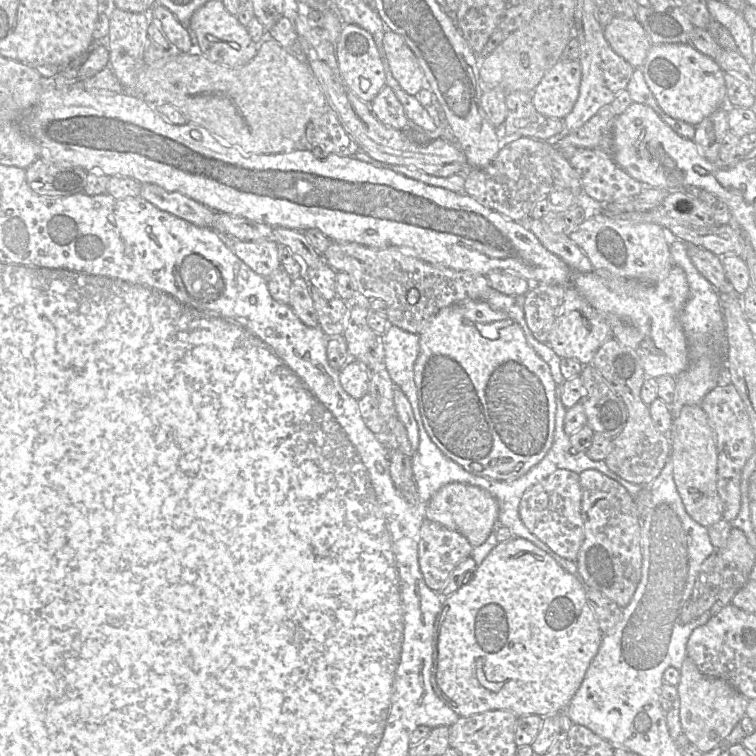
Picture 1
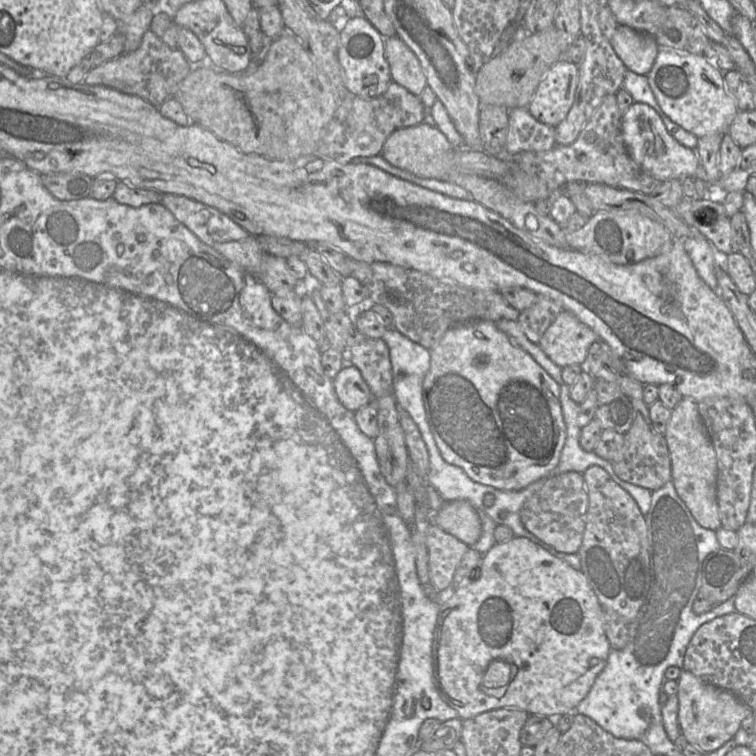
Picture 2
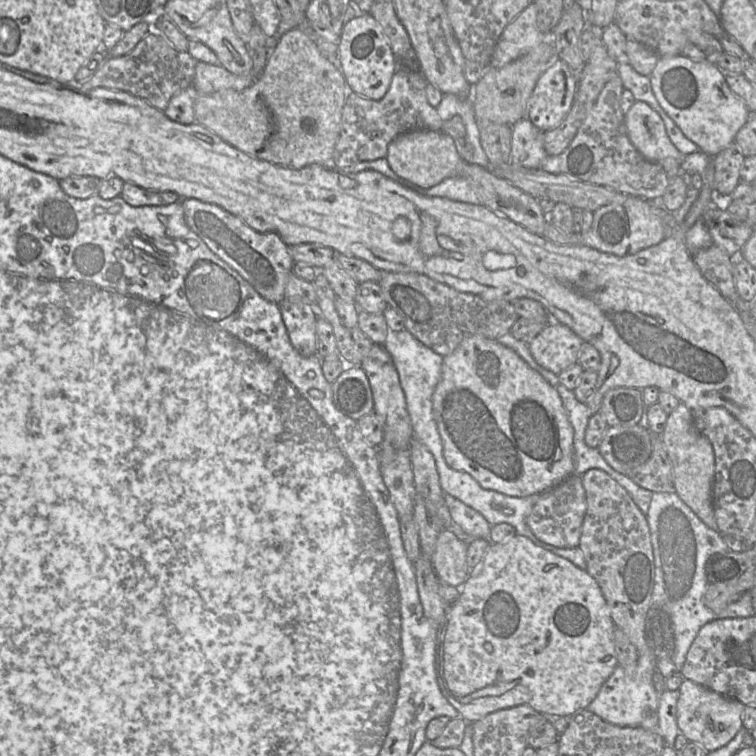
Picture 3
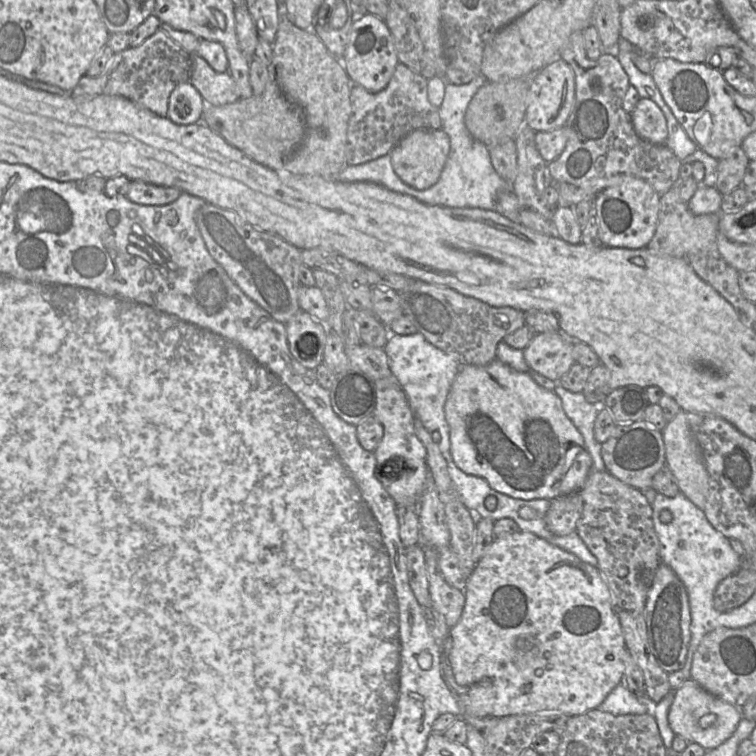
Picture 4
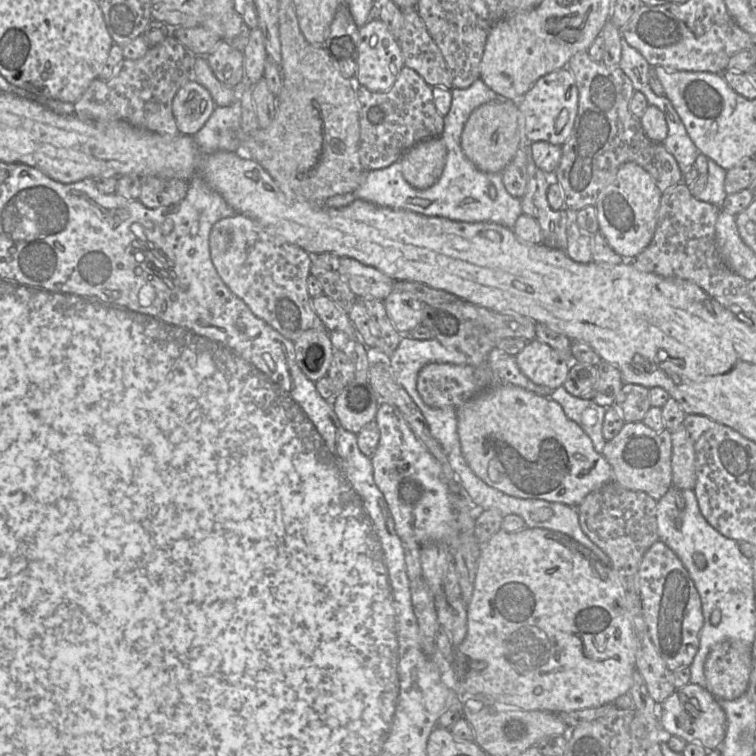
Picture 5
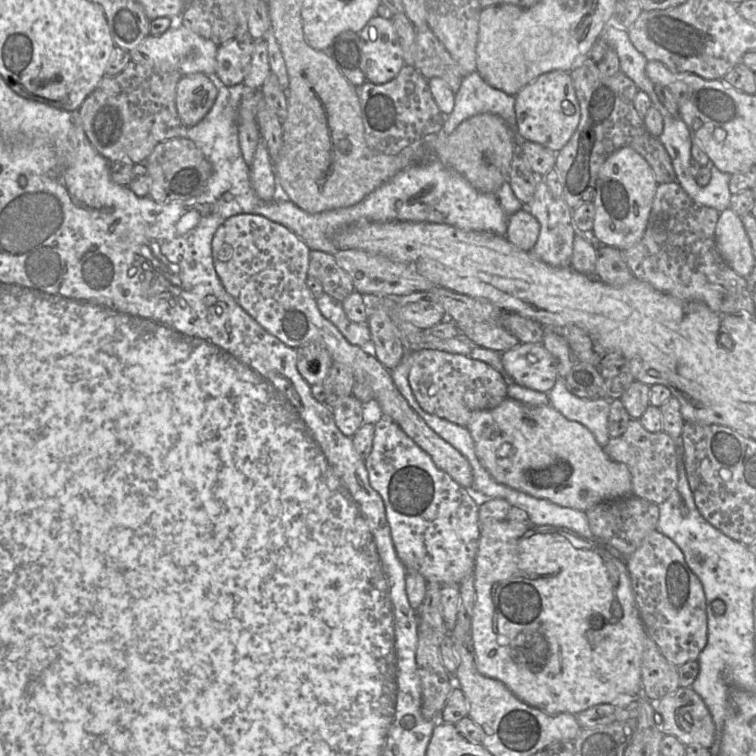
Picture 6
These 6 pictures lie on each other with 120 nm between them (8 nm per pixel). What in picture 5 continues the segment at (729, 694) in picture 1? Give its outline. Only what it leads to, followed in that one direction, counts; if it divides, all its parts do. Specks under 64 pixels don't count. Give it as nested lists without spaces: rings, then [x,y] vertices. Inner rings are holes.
[[[688,683],[687,685],[675,689],[662,703],[661,727],[672,736],[677,736],[687,743],[700,743],[707,751],[718,749],[724,741],[726,735],[726,715],[716,699],[705,687],[698,684]]]

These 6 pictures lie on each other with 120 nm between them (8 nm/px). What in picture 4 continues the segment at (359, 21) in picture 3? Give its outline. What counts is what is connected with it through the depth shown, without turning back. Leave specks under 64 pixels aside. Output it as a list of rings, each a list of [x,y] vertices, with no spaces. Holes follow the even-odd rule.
[[[367,13],[352,23],[343,65],[353,84],[377,93],[387,87],[398,63],[393,37],[385,21]]]

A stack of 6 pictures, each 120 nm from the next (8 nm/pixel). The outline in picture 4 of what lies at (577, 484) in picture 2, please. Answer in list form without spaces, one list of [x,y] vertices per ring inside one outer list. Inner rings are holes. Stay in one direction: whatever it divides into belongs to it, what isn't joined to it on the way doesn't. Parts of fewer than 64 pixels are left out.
[[[580,492],[559,496],[550,501],[550,507],[544,516],[546,528],[557,536],[576,531],[583,510]]]

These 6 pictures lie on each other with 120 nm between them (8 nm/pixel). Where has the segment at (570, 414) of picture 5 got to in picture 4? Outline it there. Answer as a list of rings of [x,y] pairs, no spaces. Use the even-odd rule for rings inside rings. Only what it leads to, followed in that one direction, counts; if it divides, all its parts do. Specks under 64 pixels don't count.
[[[556,383],[553,391],[561,399],[567,417],[584,438],[585,445],[592,458],[592,471],[605,471],[605,464],[601,456],[602,444],[594,437],[594,422],[597,414],[606,407],[605,403],[589,403],[582,392],[571,392],[559,383]]]

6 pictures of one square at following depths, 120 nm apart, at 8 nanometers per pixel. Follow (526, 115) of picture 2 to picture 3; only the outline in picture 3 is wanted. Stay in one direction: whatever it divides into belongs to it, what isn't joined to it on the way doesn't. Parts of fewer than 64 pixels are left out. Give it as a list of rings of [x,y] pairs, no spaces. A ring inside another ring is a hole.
[[[525,117],[512,126],[511,161],[514,166],[540,168],[548,154],[544,147],[544,132]]]

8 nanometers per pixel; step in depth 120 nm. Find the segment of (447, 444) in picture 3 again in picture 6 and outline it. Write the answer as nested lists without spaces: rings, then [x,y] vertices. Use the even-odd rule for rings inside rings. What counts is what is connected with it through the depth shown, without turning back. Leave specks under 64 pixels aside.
[[[507,397],[495,408],[475,414],[466,427],[474,441],[477,458],[500,484],[584,512],[600,502],[632,494],[628,467],[612,461],[588,428],[577,421],[568,420],[550,404],[533,407]]]

